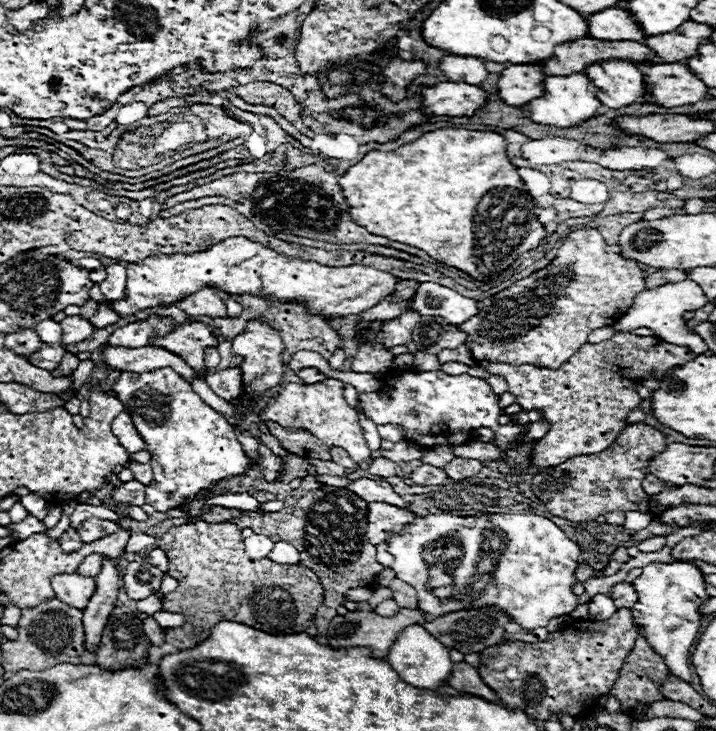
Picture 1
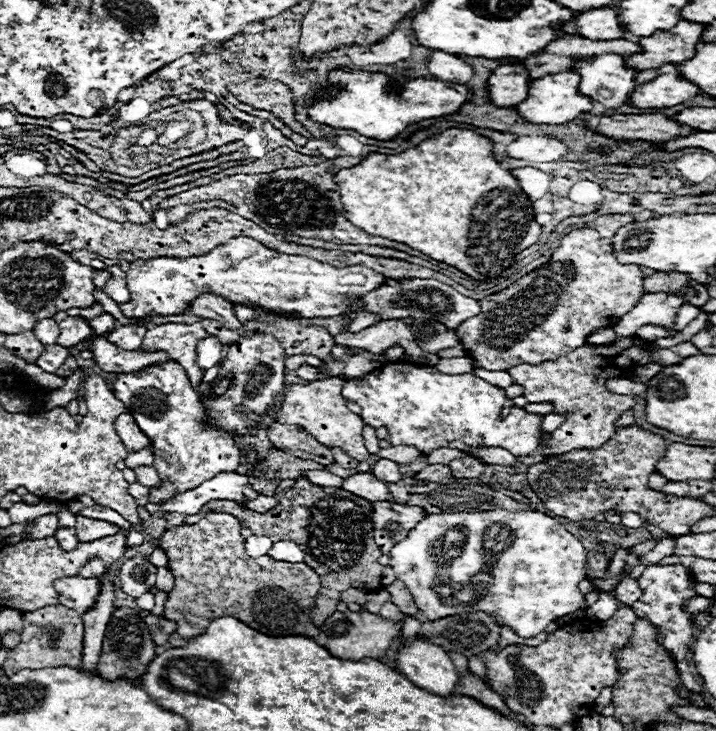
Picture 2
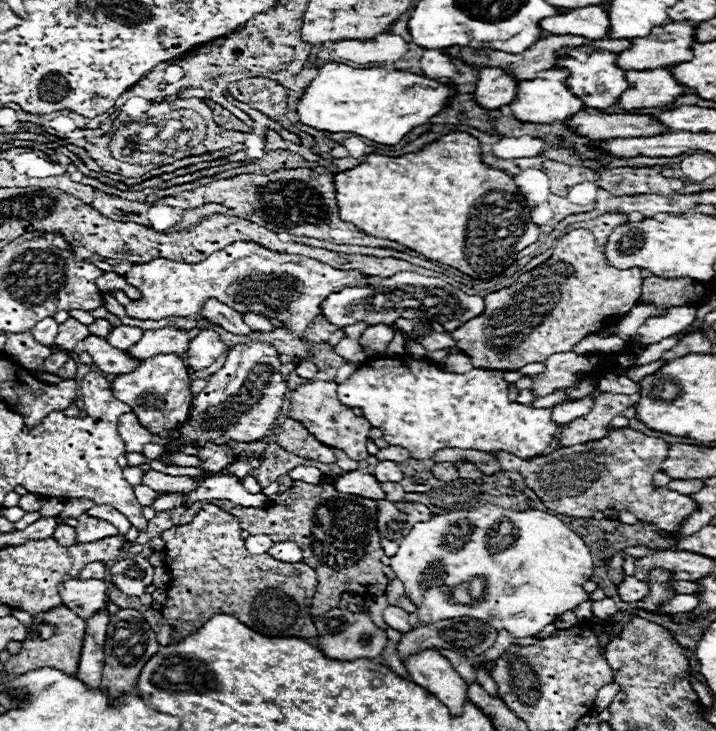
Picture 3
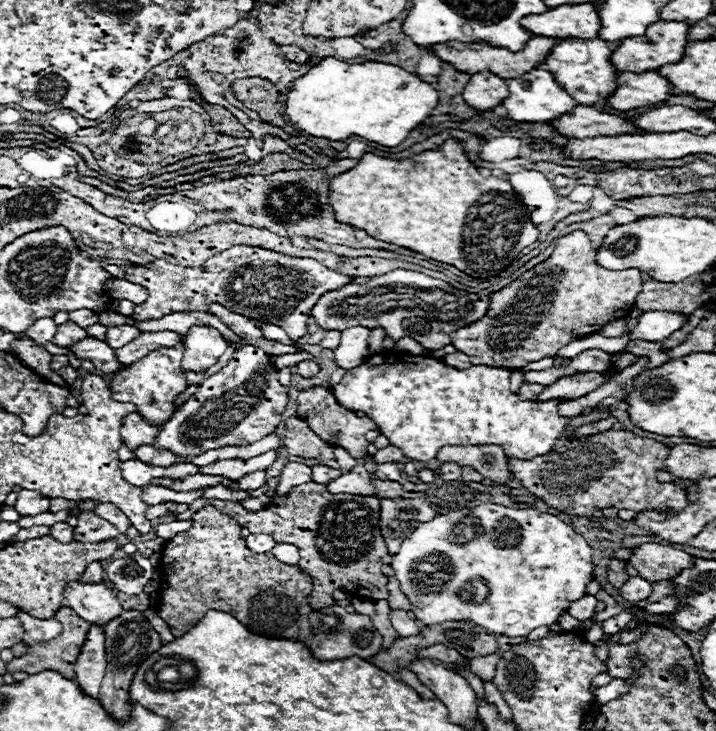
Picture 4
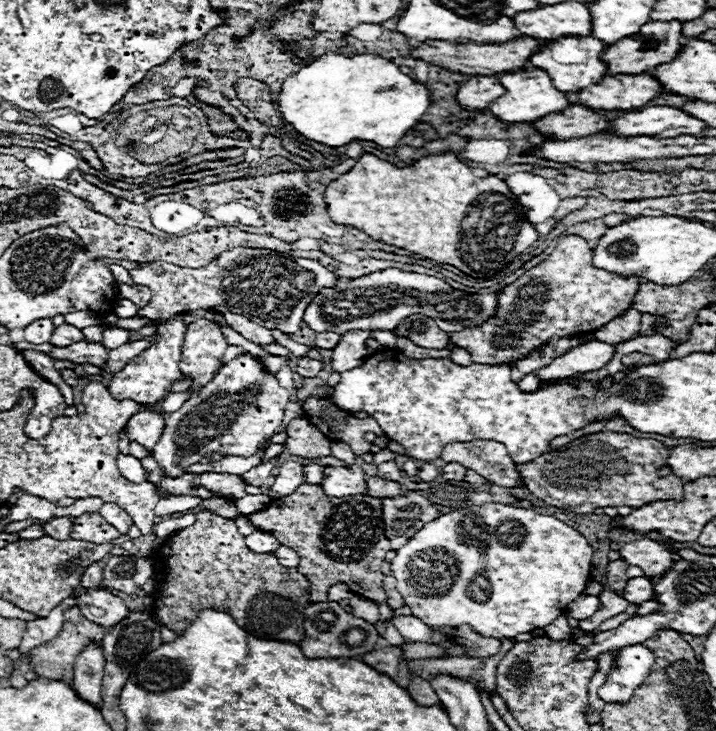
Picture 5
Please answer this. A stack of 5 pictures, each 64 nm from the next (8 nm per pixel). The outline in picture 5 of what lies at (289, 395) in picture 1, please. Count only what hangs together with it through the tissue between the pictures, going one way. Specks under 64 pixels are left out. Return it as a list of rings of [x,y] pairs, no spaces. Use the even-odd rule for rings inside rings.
[[[306,400],[304,412],[308,420],[328,438],[346,442],[356,456],[370,452],[370,442],[364,440],[366,432],[374,432],[376,436],[384,436],[382,428],[374,418],[354,418],[352,414],[332,406],[330,400]]]

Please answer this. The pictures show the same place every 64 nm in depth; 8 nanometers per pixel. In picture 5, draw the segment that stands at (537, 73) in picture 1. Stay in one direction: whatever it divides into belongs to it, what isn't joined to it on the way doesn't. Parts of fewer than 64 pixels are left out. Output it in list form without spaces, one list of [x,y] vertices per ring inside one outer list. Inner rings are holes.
[[[474,76],[466,86],[458,88],[456,100],[462,108],[468,110],[484,110],[490,102],[500,98],[504,88],[498,78],[492,76]]]

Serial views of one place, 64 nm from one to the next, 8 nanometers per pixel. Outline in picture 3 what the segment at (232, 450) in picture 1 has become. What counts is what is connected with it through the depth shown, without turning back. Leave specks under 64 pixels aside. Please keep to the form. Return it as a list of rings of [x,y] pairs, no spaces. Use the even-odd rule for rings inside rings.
[[[156,354],[140,362],[130,374],[118,374],[112,380],[112,394],[116,400],[126,402],[132,412],[136,412],[140,422],[162,438],[164,446],[178,450],[172,438],[176,436],[178,424],[188,416],[188,406],[194,398],[194,394],[190,392],[188,370],[178,354]],[[220,444],[220,446],[204,446],[204,448],[184,448],[184,454],[194,454],[200,456],[204,462],[200,464],[200,468],[218,472],[220,468],[224,468],[228,462],[234,460],[234,456],[230,456],[228,452],[228,444]]]

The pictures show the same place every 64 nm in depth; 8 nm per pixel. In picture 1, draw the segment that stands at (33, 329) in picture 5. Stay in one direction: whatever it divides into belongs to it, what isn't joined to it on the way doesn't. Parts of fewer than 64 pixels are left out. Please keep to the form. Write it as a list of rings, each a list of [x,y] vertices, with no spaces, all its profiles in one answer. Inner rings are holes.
[[[52,318],[44,320],[44,322],[38,322],[36,324],[36,334],[40,336],[40,340],[44,344],[60,344],[60,338],[62,338],[62,328],[58,322],[54,322]]]

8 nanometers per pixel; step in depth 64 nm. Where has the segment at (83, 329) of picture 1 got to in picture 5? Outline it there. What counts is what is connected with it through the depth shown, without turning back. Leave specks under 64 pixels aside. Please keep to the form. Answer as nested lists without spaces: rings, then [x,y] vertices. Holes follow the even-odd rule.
[[[62,324],[62,326],[58,326],[54,330],[54,334],[50,338],[50,344],[52,346],[70,346],[70,344],[80,342],[80,340],[84,340],[84,336],[82,336],[82,332],[78,328],[74,328],[70,324]]]

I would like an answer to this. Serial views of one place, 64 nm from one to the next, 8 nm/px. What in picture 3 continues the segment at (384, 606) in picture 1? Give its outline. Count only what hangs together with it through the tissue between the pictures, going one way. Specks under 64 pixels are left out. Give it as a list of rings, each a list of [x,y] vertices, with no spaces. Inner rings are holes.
[[[388,606],[388,608],[384,610],[384,620],[386,620],[394,630],[398,630],[400,634],[406,634],[406,632],[412,630],[412,626],[410,626],[410,622],[408,622],[408,612],[404,612],[404,610],[398,608],[398,606]]]

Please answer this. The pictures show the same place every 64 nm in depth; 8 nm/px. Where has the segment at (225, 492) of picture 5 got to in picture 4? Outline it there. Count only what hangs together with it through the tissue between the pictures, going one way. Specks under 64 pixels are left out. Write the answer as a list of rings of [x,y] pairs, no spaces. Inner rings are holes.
[[[194,474],[194,476],[186,476],[180,480],[170,480],[170,478],[154,478],[152,484],[156,486],[166,486],[172,488],[176,492],[190,492],[190,490],[198,490],[198,488],[208,488],[208,486],[218,486],[218,484],[228,484],[230,488],[240,488],[236,480],[230,480],[226,476],[212,476],[212,474]]]

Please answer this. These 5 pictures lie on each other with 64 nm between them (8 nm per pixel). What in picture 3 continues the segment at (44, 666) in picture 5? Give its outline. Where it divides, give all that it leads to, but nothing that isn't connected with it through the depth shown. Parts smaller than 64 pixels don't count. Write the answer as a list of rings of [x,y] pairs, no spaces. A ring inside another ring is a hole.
[[[58,606],[56,610],[52,610],[52,614],[36,616],[36,622],[54,624],[56,634],[50,640],[24,640],[20,654],[12,654],[10,660],[4,664],[4,672],[8,672],[8,674],[24,674],[24,672],[48,666],[48,668],[62,670],[66,674],[74,674],[76,668],[78,668],[78,662],[80,662],[80,648],[82,648],[84,634],[86,634],[86,620],[78,618],[66,606]]]

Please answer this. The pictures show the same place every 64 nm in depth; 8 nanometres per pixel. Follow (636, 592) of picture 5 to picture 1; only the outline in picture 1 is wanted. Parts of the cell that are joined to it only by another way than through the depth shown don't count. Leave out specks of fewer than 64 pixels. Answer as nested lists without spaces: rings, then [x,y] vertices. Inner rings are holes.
[[[620,582],[620,584],[616,584],[616,586],[612,588],[612,592],[610,592],[608,596],[614,600],[614,604],[616,604],[618,608],[632,608],[632,606],[636,604],[638,592],[634,590],[632,582]]]

